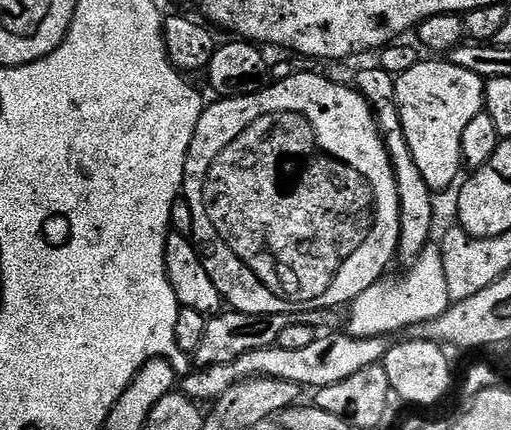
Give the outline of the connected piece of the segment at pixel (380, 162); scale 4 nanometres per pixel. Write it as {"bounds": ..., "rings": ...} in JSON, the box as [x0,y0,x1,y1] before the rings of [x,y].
{"bounds":[182,74,399,314],"rings":[[[291,74],[288,78],[283,78],[280,82],[272,81],[270,84],[258,90],[256,94],[246,94],[240,98],[219,98],[215,103],[208,105],[203,111],[201,120],[195,129],[195,135],[191,141],[191,147],[187,153],[187,163],[183,173],[182,197],[189,204],[193,212],[193,241],[199,247],[199,254],[203,257],[205,272],[209,272],[213,284],[217,284],[217,292],[221,292],[224,303],[230,309],[240,310],[242,314],[303,314],[307,310],[329,310],[332,308],[346,307],[354,299],[365,292],[370,285],[382,279],[388,273],[387,265],[391,262],[391,257],[396,257],[399,249],[399,197],[395,187],[395,171],[391,169],[391,161],[387,155],[387,149],[383,146],[383,141],[379,135],[379,129],[375,126],[375,118],[371,114],[370,104],[363,99],[362,94],[350,85],[342,86],[339,82],[330,82],[327,78],[322,78],[319,74]]]}

